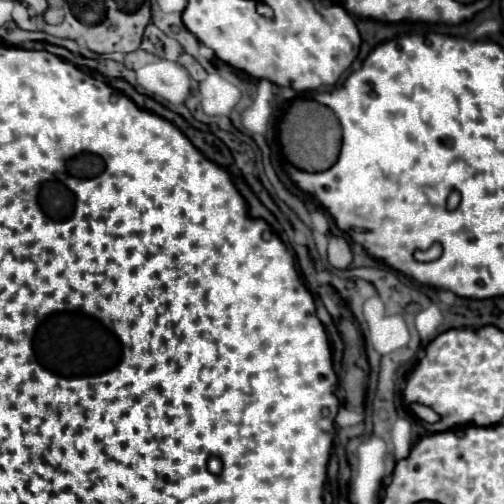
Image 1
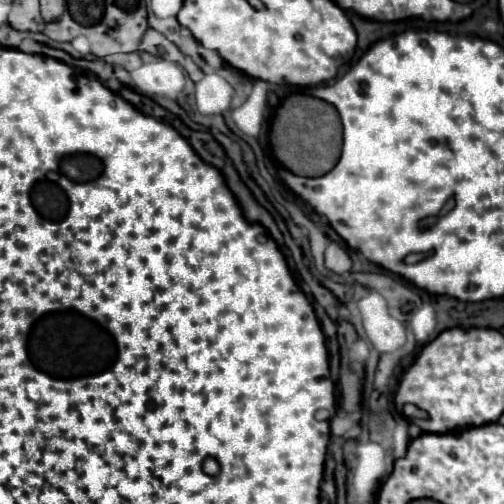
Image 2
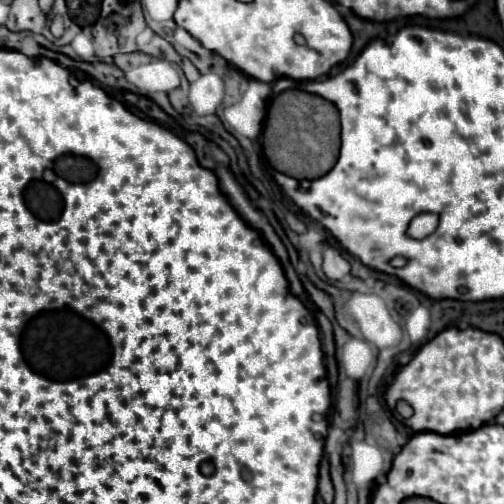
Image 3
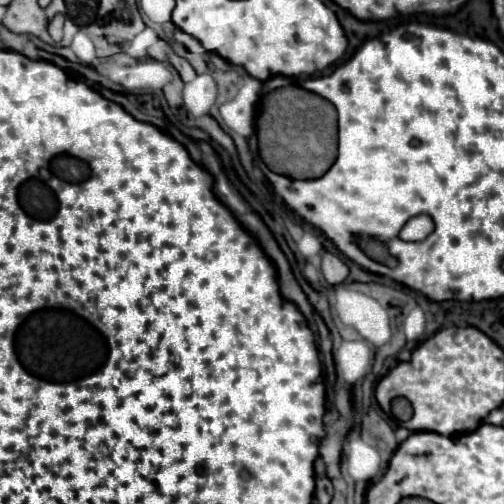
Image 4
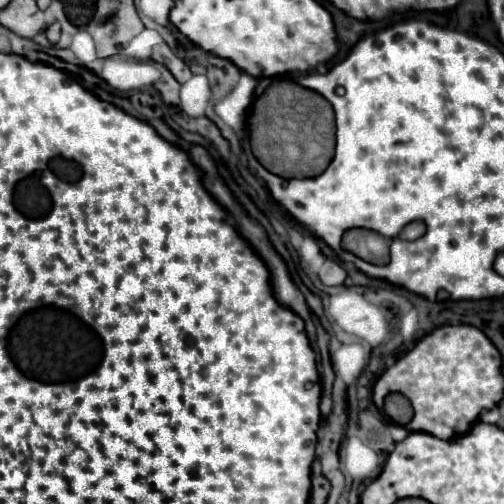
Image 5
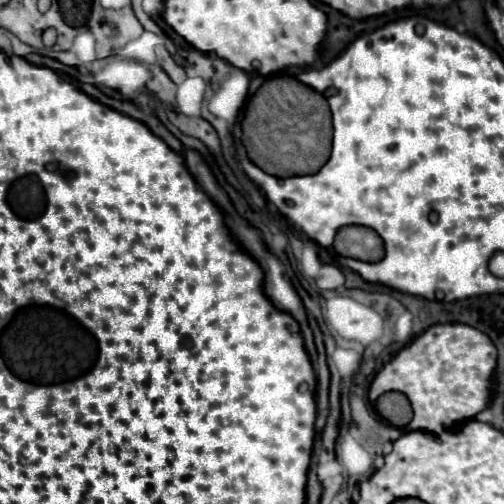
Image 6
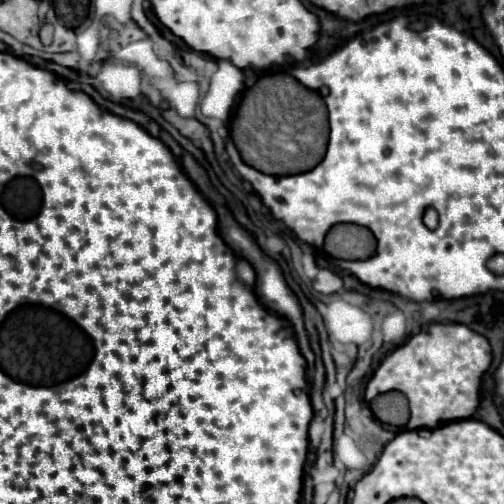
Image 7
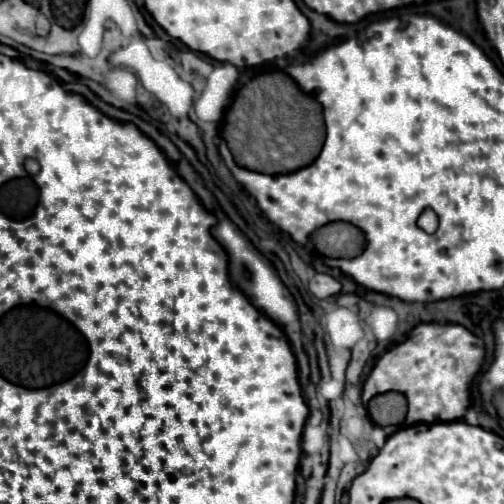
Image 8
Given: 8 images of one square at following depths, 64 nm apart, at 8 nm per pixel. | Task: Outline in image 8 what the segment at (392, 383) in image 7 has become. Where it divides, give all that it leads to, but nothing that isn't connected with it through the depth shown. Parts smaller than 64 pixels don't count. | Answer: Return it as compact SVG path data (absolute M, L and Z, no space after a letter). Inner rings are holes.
M420 324L408 338L388 350L364 382L364 402L382 392L402 392L408 398L406 426L462 420L470 408L470 384L486 358L484 342L460 324Z

